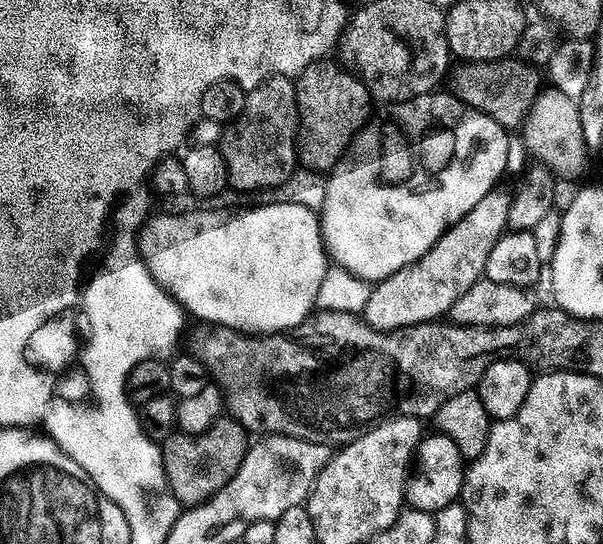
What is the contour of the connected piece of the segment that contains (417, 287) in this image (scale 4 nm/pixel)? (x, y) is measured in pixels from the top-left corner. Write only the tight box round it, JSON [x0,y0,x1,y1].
[362,189,510,333]

